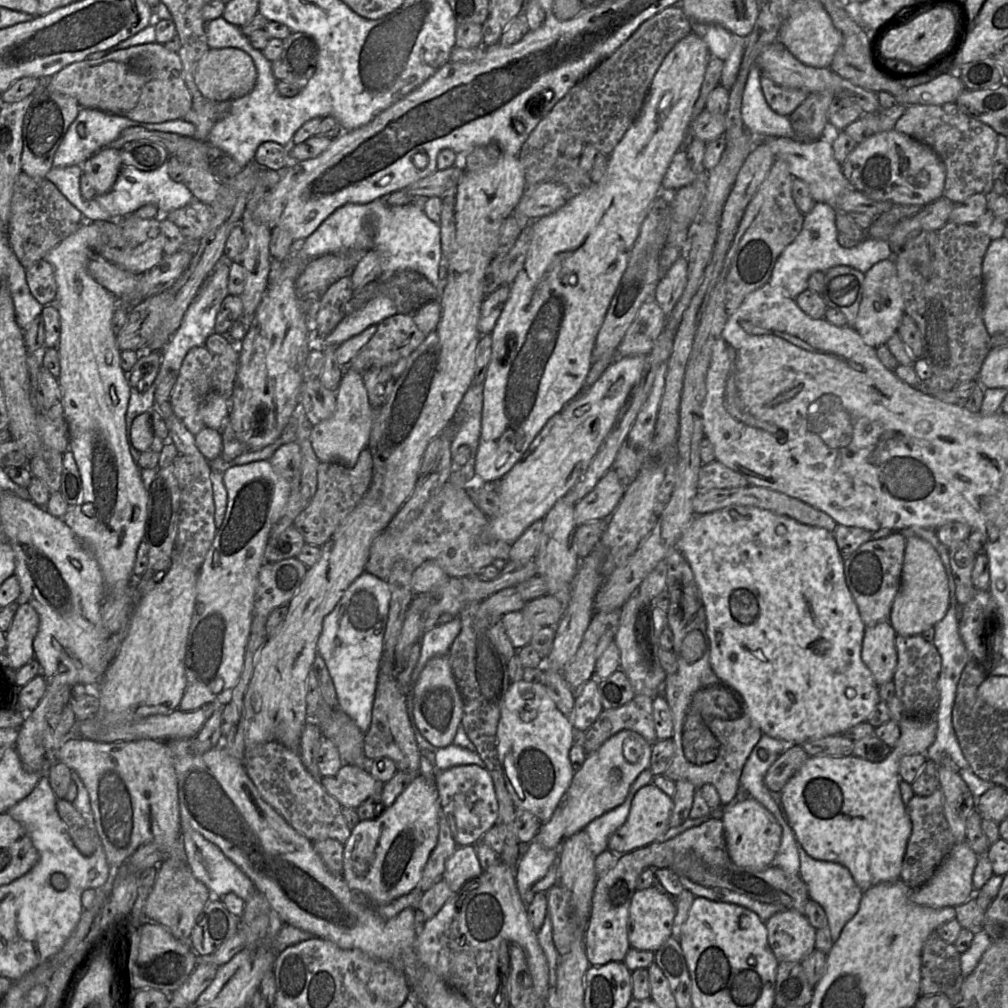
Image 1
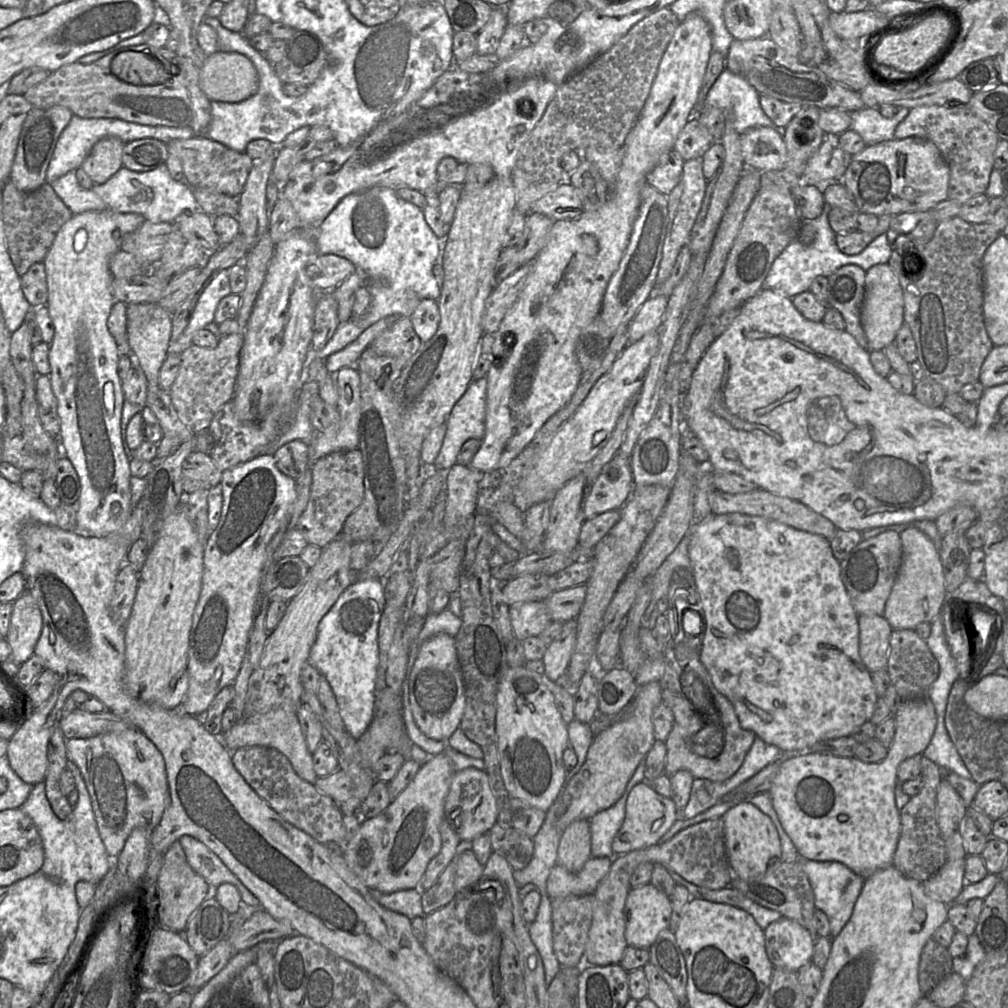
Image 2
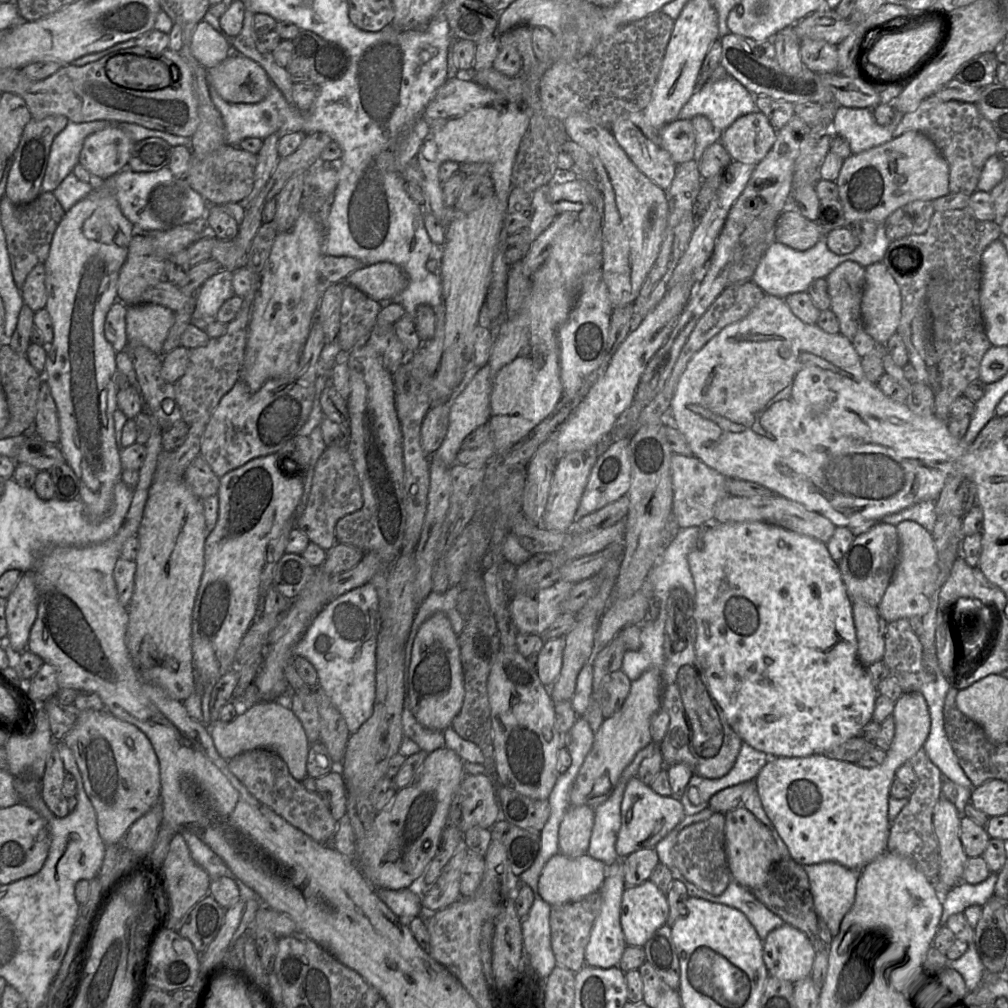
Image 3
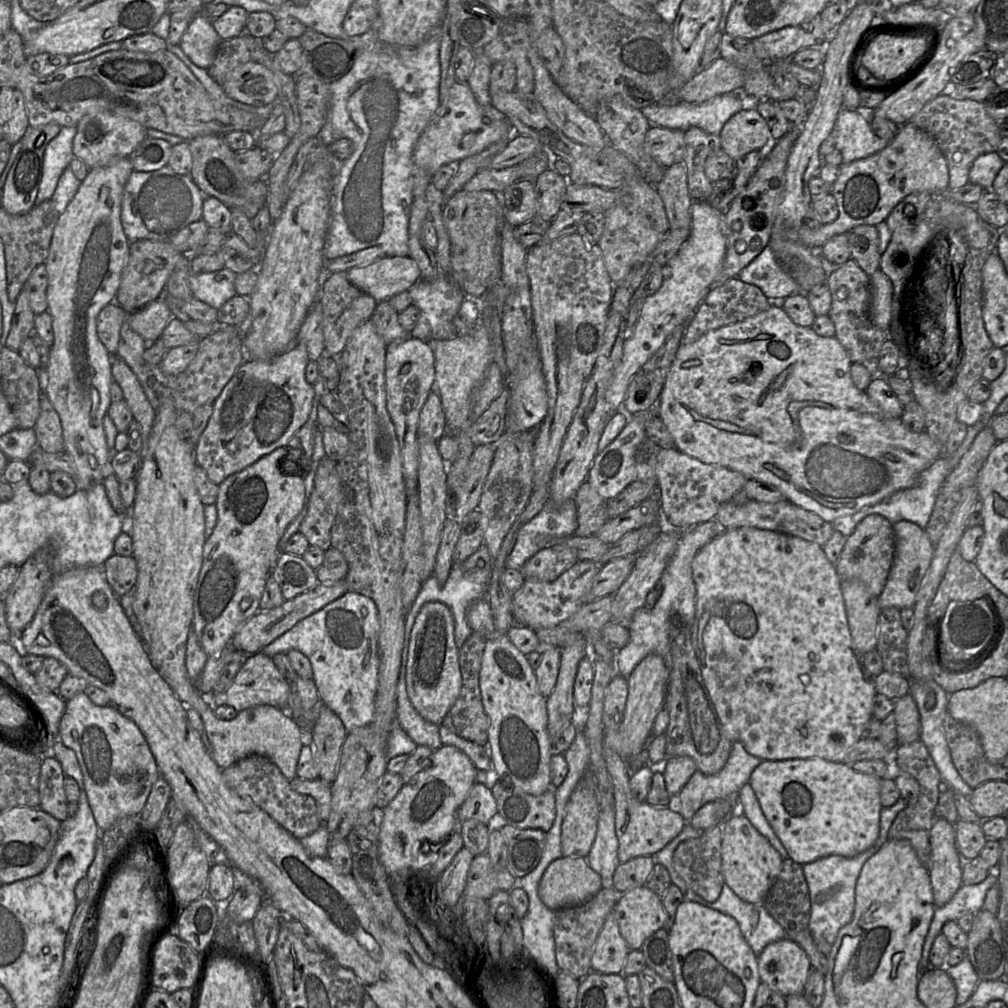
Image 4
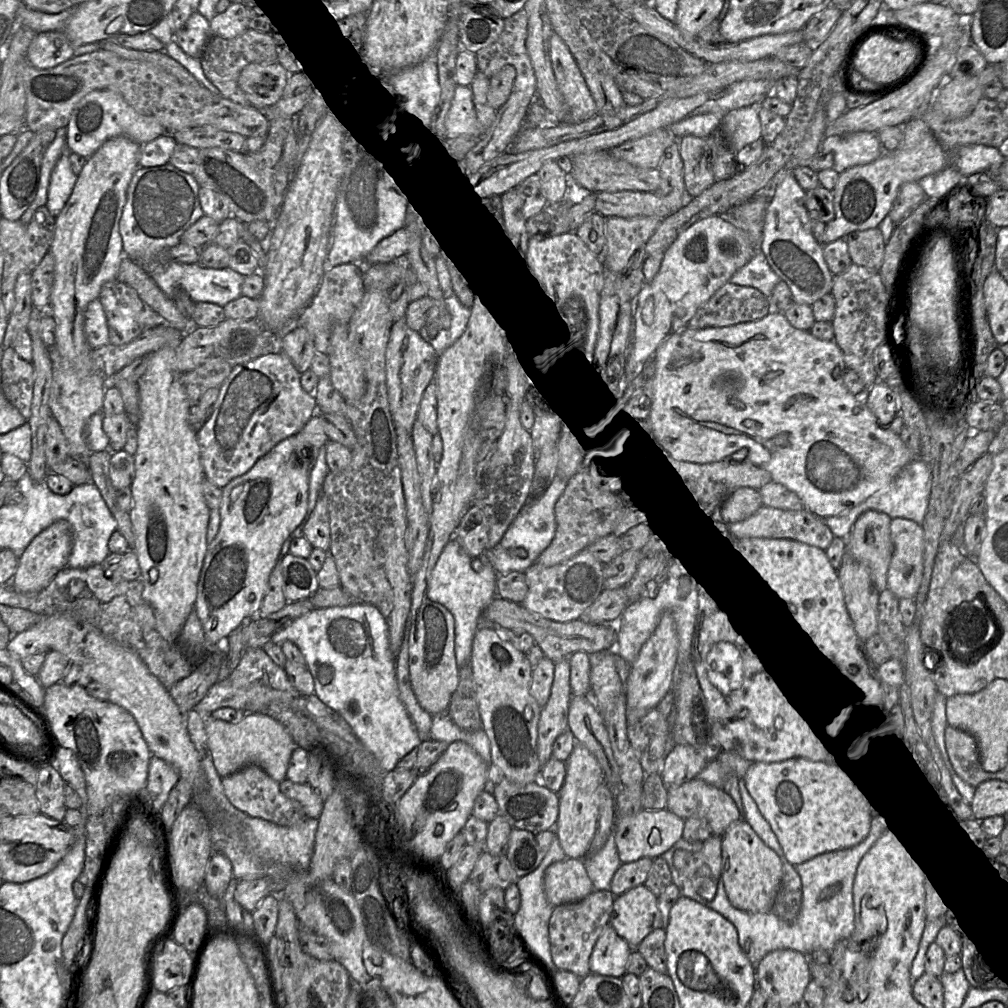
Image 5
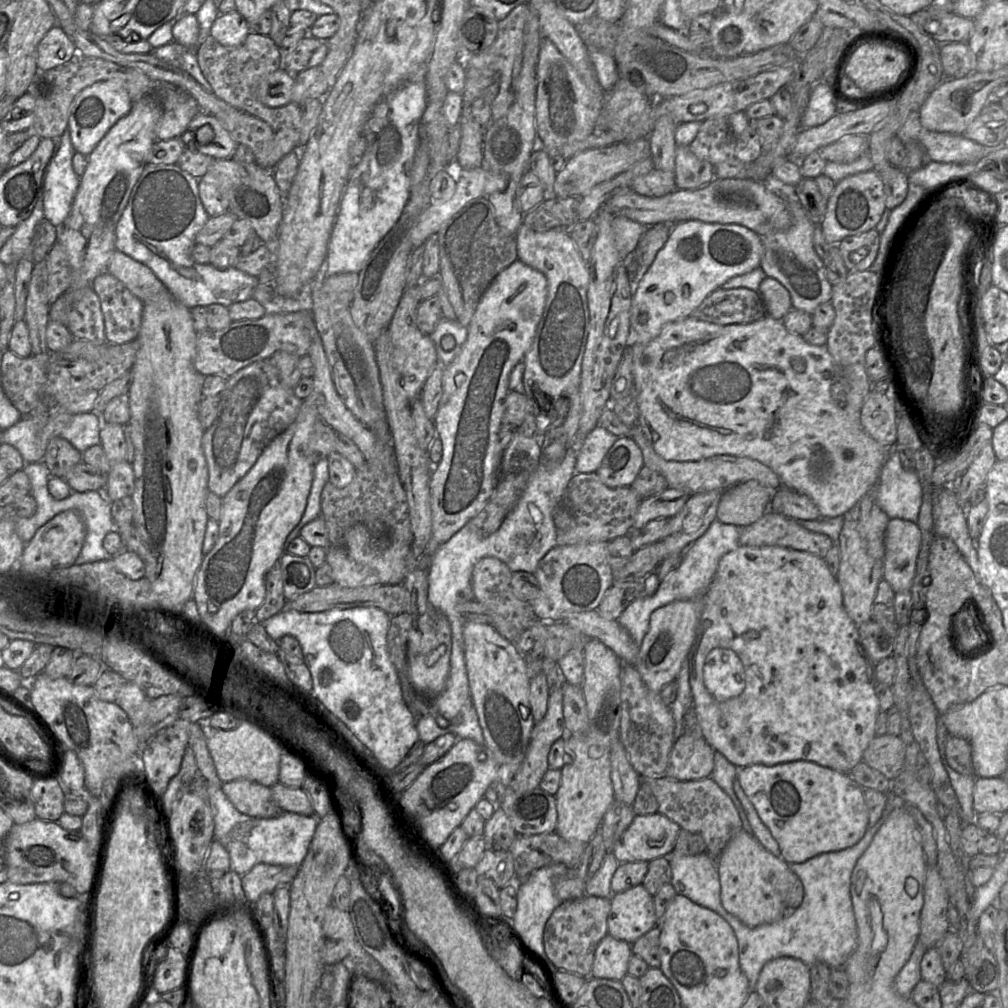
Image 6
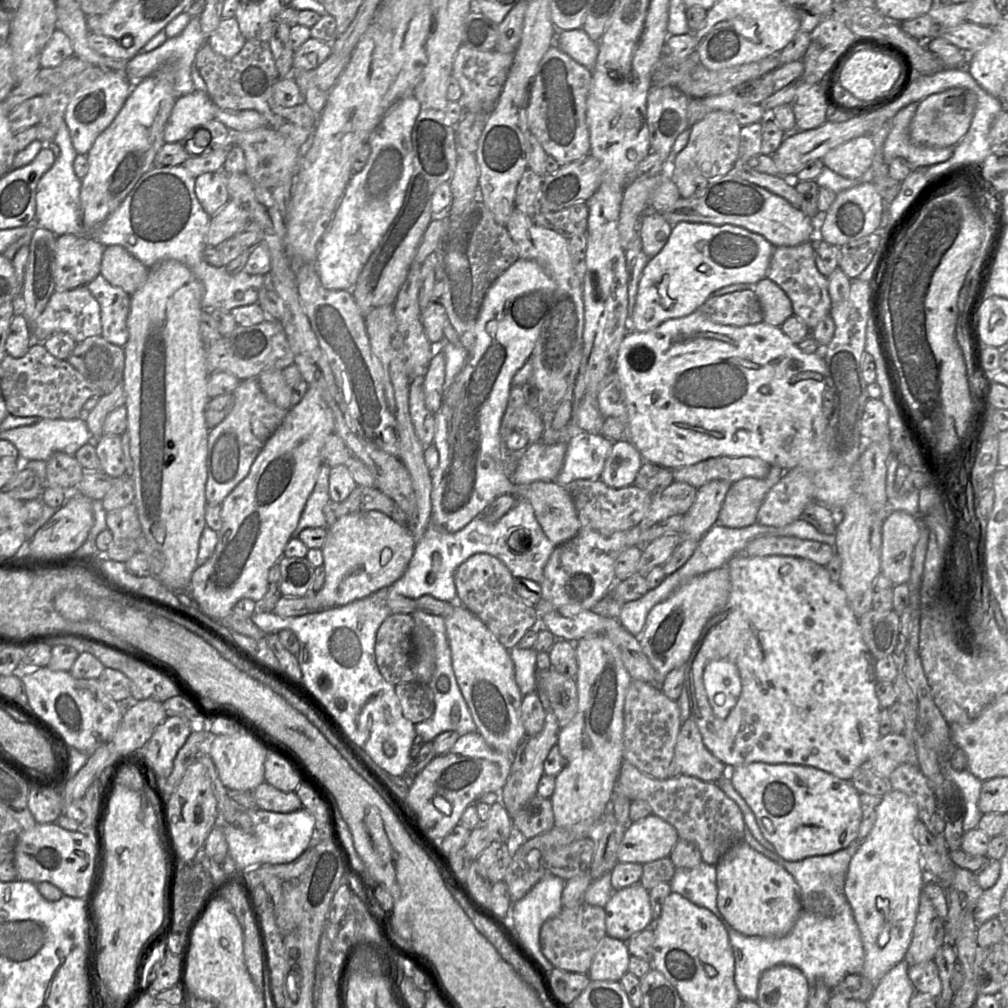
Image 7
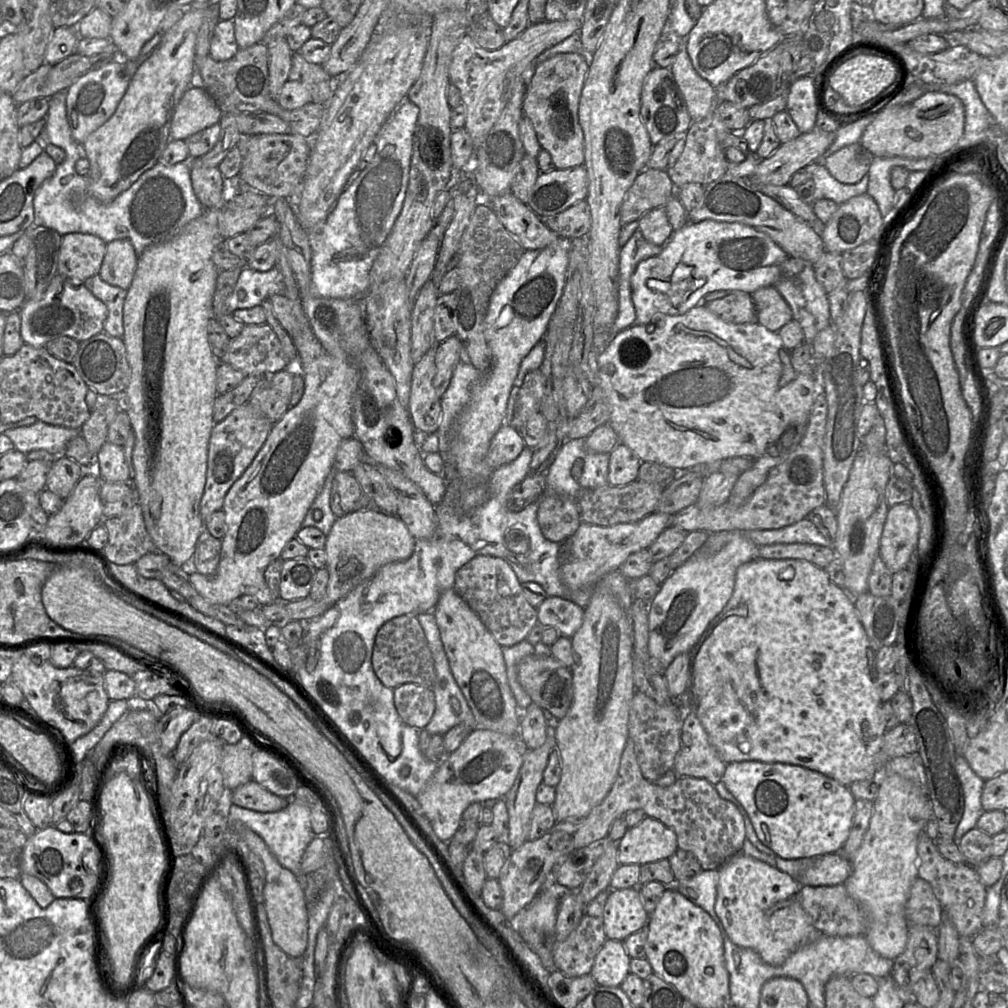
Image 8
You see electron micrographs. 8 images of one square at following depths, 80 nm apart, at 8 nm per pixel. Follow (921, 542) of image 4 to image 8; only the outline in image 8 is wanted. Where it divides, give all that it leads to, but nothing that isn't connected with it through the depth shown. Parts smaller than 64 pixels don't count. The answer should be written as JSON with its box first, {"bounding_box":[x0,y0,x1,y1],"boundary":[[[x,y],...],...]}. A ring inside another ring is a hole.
{"bounding_box":[879,503,919,572],"boundary":[[[911,503],[889,507],[883,526],[879,556],[890,572],[906,569],[912,552],[918,547],[919,520]]]}

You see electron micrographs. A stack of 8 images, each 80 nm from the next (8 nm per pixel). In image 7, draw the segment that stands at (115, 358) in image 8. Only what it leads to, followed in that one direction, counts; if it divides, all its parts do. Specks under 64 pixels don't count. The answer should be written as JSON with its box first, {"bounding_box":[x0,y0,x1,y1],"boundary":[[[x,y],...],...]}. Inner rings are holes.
{"bounding_box":[66,335,124,394],"boundary":[[[102,335],[76,343],[66,360],[104,394],[123,384],[124,349],[108,342]]]}

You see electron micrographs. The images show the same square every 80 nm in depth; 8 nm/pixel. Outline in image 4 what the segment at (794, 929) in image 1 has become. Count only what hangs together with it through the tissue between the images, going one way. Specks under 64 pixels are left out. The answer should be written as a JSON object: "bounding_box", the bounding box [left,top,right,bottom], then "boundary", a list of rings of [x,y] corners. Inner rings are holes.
{"bounding_box":[757,938,811,997],"boundary":[[[789,938],[768,944],[757,965],[761,982],[785,997],[802,994],[811,971],[808,955]]]}

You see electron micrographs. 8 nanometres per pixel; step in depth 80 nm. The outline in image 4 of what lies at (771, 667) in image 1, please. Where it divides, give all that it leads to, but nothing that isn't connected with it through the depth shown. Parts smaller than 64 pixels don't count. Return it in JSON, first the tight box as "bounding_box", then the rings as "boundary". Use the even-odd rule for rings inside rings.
{"bounding_box":[692,527,877,762],"boundary":[[[753,527],[723,531],[702,547],[692,561],[696,586],[696,614],[692,627],[692,645],[699,660],[702,678],[715,706],[726,736],[732,742],[741,742],[745,750],[761,760],[822,758],[843,762],[849,749],[862,738],[862,732],[873,717],[874,697],[877,694],[872,679],[861,665],[861,657],[853,648],[841,578],[836,567],[824,553],[823,546],[781,532]]]}

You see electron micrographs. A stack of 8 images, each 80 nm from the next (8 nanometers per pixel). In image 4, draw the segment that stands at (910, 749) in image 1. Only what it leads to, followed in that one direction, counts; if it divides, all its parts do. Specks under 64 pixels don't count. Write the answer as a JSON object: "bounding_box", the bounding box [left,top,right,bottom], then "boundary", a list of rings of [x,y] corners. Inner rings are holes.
{"bounding_box":[749,692,921,865],"boundary":[[[910,692],[895,701],[893,713],[896,719],[898,745],[919,740],[921,734],[920,714]],[[812,758],[763,761],[751,774],[749,784],[757,796],[766,819],[785,847],[788,853],[788,858],[798,864],[805,865],[830,855],[841,855],[849,858],[854,857],[875,844],[880,833],[880,813],[883,808],[880,800],[882,779],[883,778],[855,771],[851,765],[843,762],[833,762],[822,758]]]}

